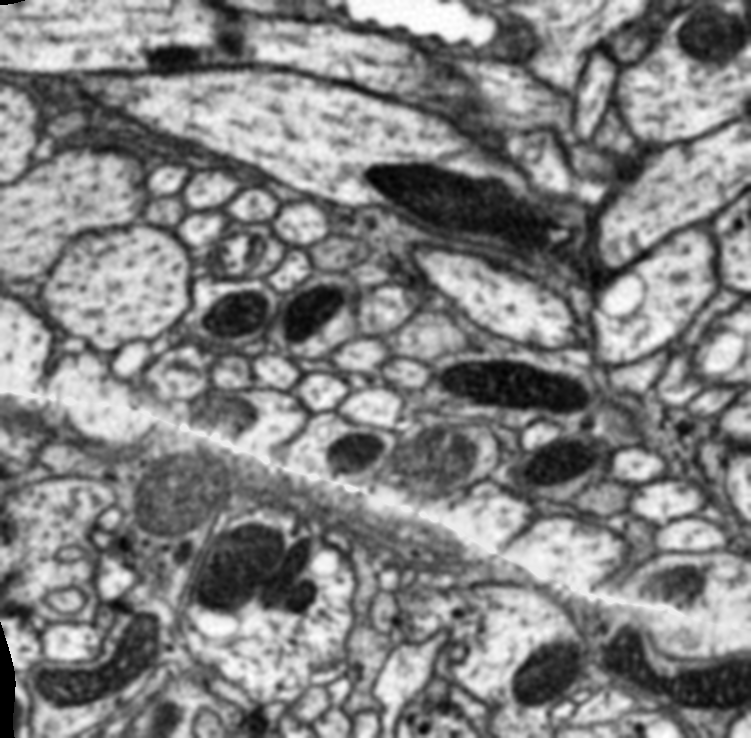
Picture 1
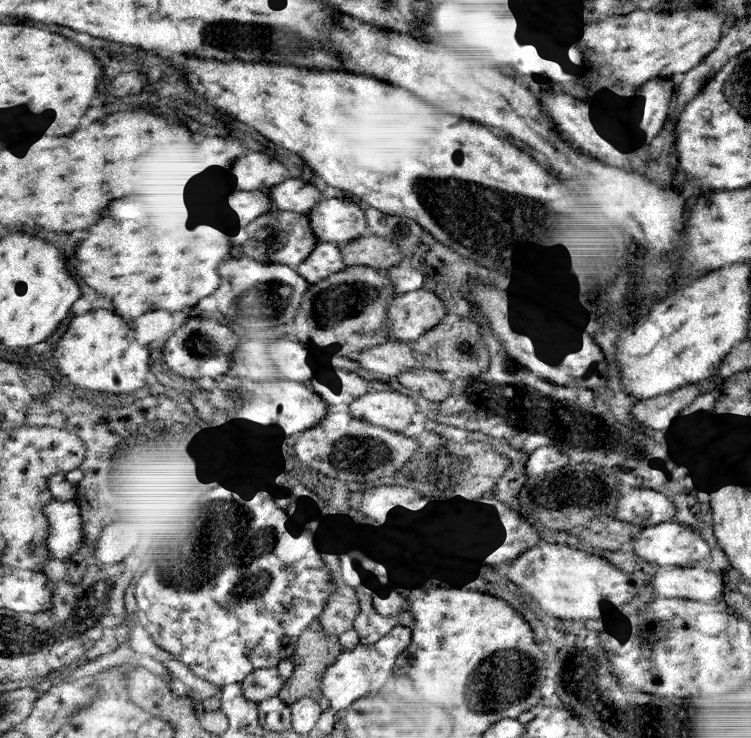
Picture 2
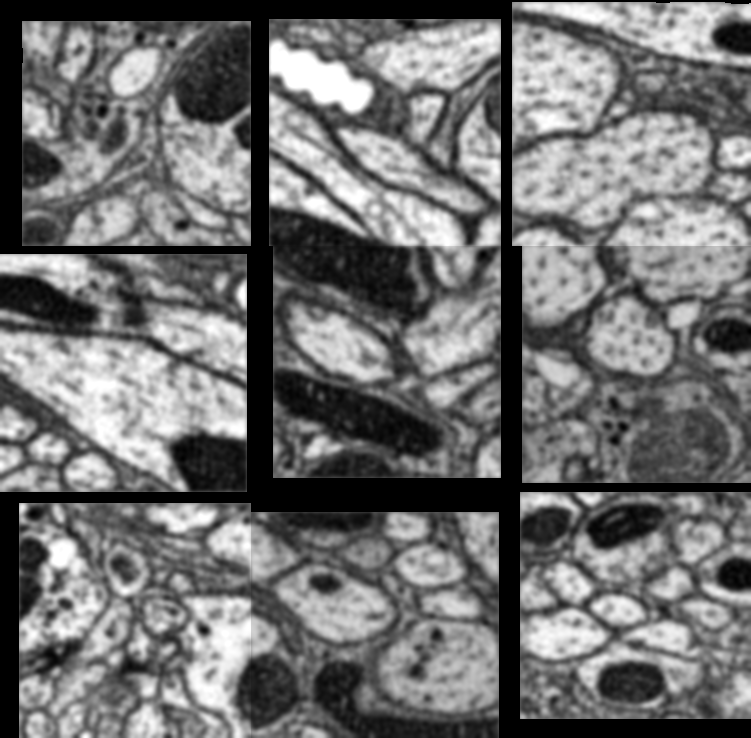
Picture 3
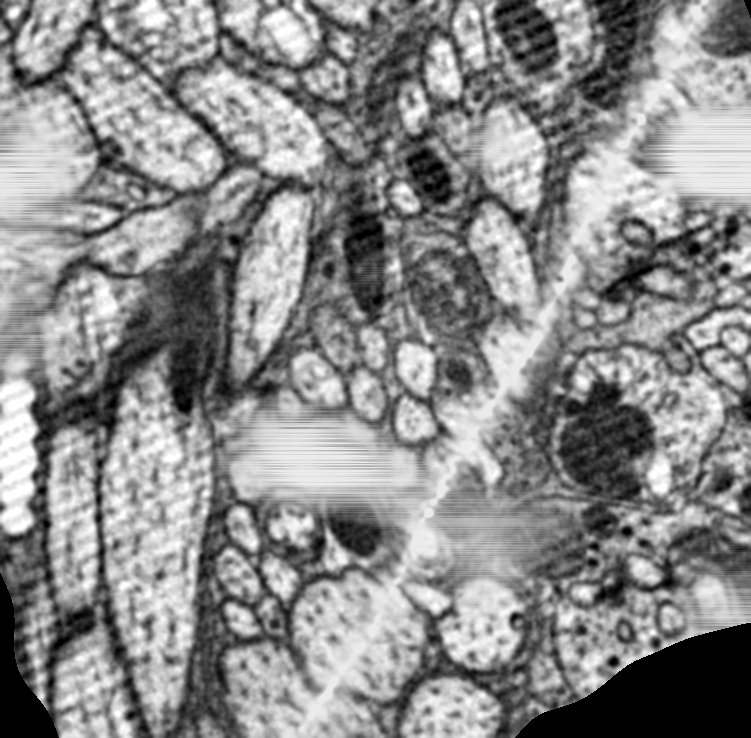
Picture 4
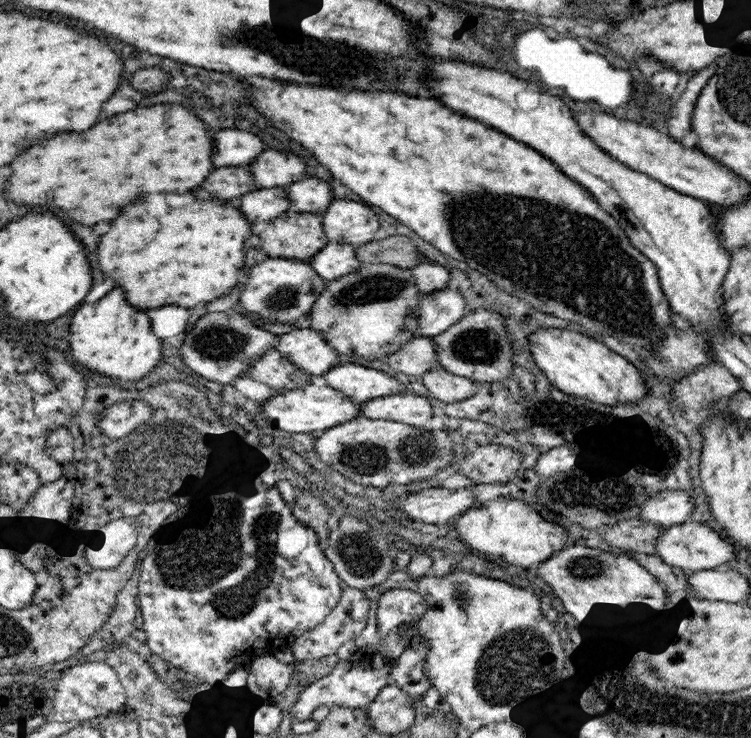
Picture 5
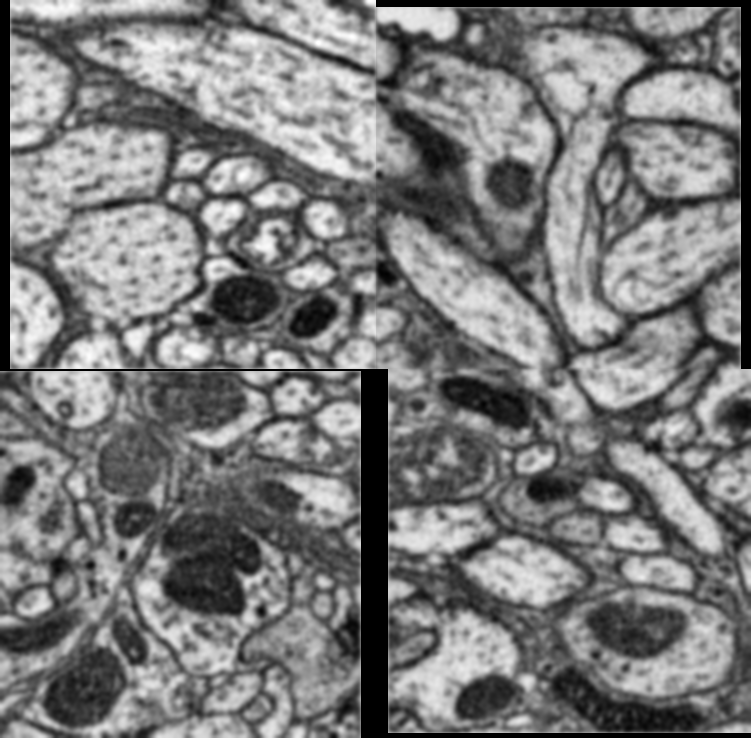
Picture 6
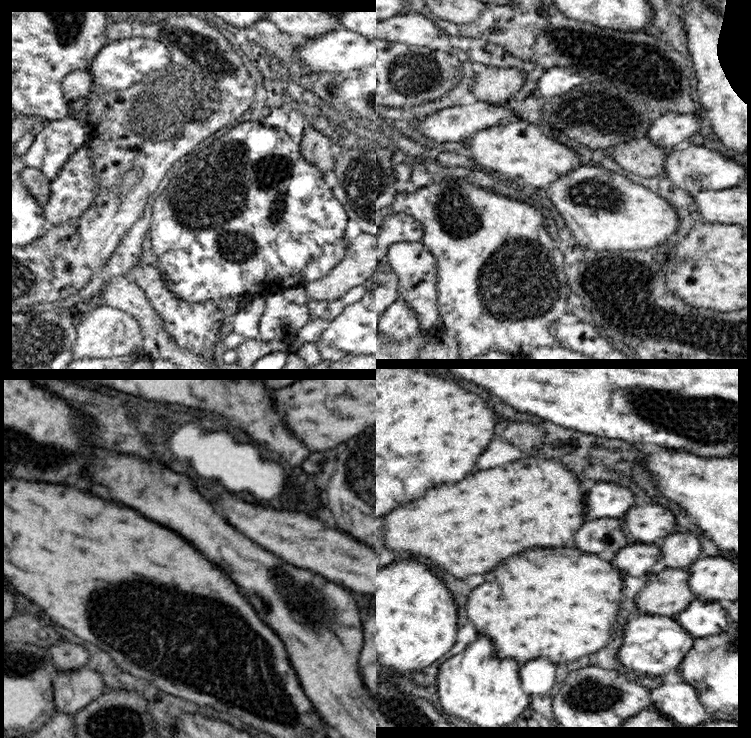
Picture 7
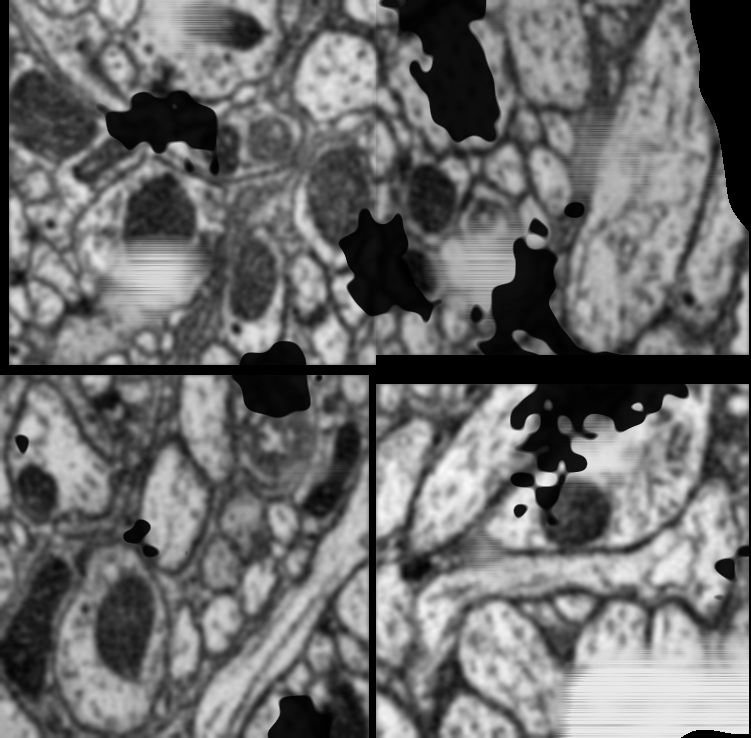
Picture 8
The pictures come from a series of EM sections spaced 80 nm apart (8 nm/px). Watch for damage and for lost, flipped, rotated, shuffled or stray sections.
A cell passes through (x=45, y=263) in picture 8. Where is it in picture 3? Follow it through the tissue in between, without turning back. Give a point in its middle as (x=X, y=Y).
(x=34, y=692)

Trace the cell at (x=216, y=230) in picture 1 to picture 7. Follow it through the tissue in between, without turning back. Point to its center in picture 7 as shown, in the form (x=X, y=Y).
(x=635, y=560)

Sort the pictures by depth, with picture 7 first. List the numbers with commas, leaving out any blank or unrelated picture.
7, 5, 3, 2, 1, 4, 6, 8

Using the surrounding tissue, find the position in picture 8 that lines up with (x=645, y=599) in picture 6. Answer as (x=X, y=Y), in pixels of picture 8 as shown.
(x=155, y=651)

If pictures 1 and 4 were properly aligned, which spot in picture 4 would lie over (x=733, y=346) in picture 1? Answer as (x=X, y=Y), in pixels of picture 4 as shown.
(x=272, y=22)

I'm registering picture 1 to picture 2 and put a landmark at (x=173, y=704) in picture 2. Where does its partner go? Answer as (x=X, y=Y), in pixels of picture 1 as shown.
(x=232, y=732)

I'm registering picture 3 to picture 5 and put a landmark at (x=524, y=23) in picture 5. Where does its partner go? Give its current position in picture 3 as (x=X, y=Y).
(x=292, y=42)

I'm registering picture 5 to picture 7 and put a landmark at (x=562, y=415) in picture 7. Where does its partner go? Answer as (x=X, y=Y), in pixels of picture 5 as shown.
(x=200, y=58)

